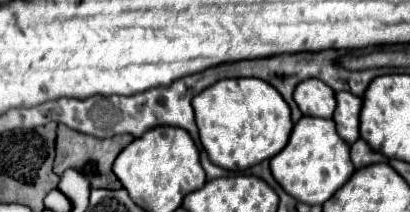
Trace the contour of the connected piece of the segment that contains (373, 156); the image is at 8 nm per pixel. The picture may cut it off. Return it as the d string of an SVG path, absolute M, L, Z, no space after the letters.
M359 139L351 145L351 161L353 161L355 169L361 169L361 167L367 167L367 165L373 165L373 163L385 163L387 159L381 153L373 151L367 145L367 141Z

